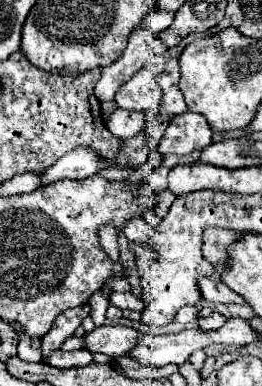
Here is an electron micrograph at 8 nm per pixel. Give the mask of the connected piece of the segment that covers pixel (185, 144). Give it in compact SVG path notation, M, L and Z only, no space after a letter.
M187 110L173 118L171 126L165 130L159 152L163 154L189 154L193 150L203 150L211 144L213 130L201 114Z

